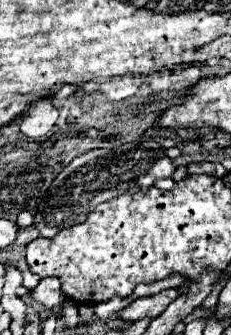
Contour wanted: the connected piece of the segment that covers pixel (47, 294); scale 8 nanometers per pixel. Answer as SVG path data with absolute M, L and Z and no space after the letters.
M43 278L33 292L29 292L21 286L17 290L17 296L27 298L27 300L35 300L47 308L57 308L57 306L61 306L61 302L67 302L67 296L61 292L59 278Z

